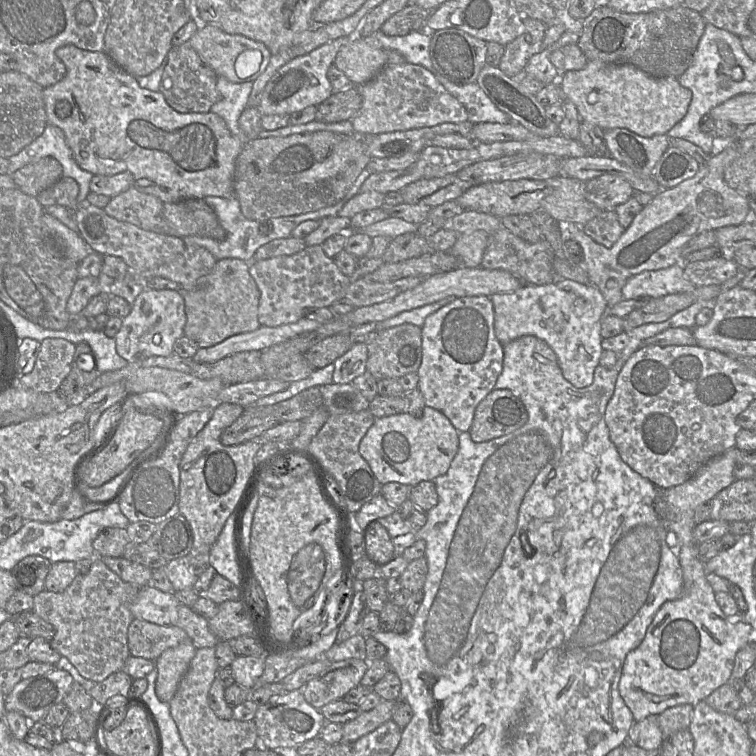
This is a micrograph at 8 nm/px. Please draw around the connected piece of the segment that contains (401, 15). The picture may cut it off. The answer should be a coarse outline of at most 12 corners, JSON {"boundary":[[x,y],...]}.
{"boundary":[[409,4],[381,27],[388,36],[419,31],[432,11]]}

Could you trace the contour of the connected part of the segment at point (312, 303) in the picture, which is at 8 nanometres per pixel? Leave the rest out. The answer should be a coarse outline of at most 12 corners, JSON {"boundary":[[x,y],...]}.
{"boundary":[[322,245],[249,264],[258,321],[330,307],[351,278]]}

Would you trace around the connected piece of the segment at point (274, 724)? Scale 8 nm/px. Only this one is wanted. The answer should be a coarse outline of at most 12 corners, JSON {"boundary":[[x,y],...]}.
{"boundary":[[299,689],[259,705],[261,745],[296,749],[326,722]]}

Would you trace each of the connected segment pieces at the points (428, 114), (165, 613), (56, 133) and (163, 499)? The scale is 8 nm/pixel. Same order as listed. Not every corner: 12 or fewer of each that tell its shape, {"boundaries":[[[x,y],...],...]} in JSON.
{"boundaries":[[[387,64],[355,86],[355,134],[468,120],[421,65]],[[140,588],[130,605],[135,619],[175,624],[174,593]],[[48,123],[38,138],[8,158],[7,175],[53,157],[87,202],[94,175],[77,165],[63,131]],[[213,413],[180,416],[119,501],[130,523],[180,513],[180,462]]]}

